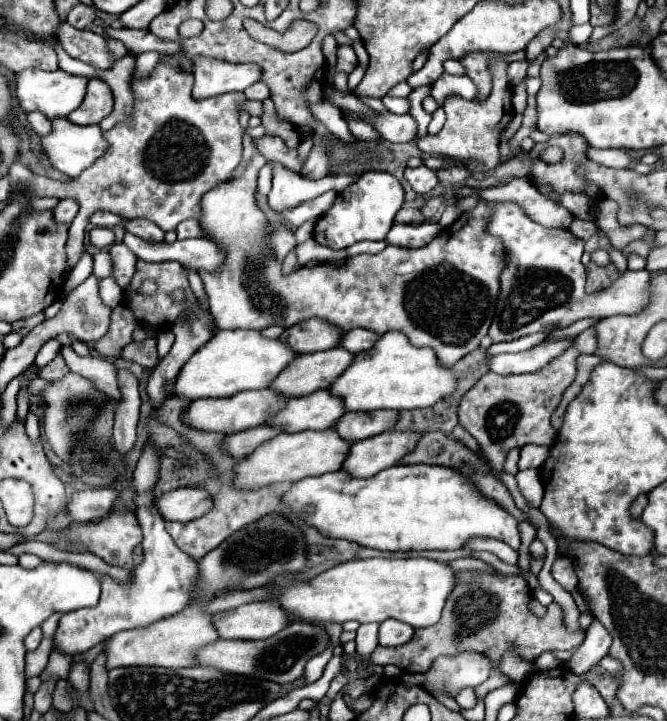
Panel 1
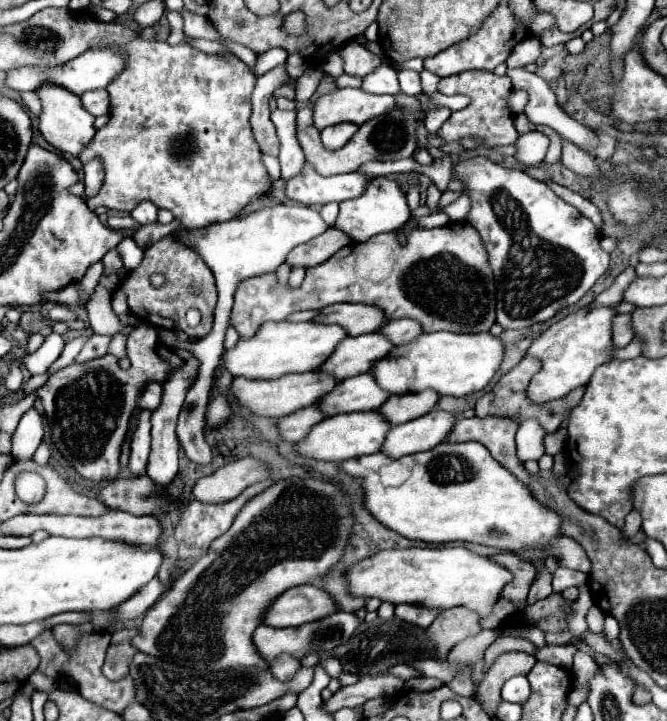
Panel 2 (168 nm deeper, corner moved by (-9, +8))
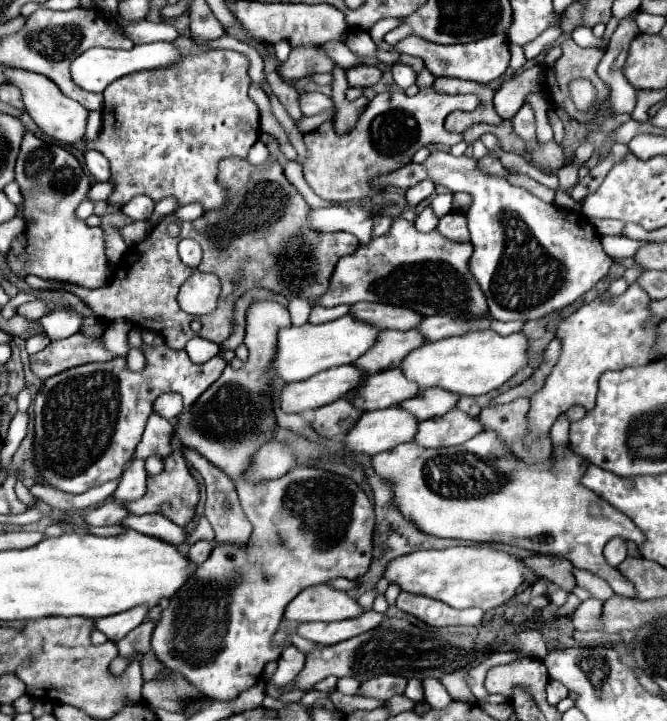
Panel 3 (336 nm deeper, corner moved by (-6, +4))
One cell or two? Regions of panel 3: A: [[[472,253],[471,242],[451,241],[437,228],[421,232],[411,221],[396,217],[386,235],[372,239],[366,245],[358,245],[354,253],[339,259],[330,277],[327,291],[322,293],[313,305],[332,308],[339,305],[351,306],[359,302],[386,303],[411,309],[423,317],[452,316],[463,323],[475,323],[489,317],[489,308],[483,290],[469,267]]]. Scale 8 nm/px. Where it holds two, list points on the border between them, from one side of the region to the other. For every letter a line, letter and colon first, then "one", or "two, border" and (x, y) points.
A: one

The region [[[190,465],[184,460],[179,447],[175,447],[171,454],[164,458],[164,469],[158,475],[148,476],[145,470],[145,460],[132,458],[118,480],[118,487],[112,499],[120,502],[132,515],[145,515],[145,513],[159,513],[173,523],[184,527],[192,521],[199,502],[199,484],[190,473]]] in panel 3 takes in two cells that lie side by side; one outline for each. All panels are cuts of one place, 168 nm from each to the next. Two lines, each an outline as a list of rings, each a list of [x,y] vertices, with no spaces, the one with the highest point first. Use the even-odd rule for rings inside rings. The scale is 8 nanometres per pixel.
[[[175,447],[171,454],[164,458],[164,469],[158,475],[147,476],[146,490],[143,496],[134,501],[122,503],[122,506],[132,515],[145,515],[145,513],[159,513],[173,523],[184,527],[192,521],[199,502],[199,484],[190,473],[190,465],[184,460],[179,447]]]
[[[132,458],[118,480],[118,487],[112,499],[120,504],[139,499],[145,493],[147,476],[145,460]]]

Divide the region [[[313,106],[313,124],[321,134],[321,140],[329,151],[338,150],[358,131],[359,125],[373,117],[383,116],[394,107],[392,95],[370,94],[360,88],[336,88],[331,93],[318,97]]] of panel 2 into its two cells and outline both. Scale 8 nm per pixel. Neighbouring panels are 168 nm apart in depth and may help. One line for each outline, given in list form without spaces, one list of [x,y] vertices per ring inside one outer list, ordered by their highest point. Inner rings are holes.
[[[336,88],[311,104],[313,124],[321,131],[325,127],[345,122],[362,125],[373,117],[389,112],[395,101],[388,94],[370,94],[360,88]]]
[[[350,122],[325,127],[320,131],[322,143],[329,151],[338,150],[346,145],[346,142],[356,134],[358,128],[359,125],[350,124]]]

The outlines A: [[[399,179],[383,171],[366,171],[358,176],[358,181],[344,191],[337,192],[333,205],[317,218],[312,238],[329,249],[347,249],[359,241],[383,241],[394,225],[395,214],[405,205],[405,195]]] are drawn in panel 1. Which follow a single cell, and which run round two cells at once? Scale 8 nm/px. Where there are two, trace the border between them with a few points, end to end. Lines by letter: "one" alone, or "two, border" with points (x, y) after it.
A: one

